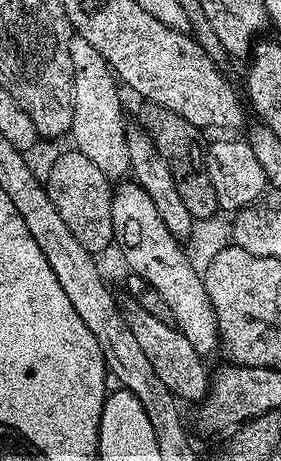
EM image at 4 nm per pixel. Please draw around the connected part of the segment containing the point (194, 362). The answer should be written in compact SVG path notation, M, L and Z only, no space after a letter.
M132 299L122 300L120 306L121 312L125 314L127 327L131 327L136 341L139 342L139 348L143 351L143 355L147 355L155 375L163 379L167 391L171 391L174 397L182 402L200 403L204 400L211 384L210 370L205 370L206 358L197 353L195 347L191 347L191 343L187 343L187 339L177 330L176 325L163 319L155 319L155 315L143 311L143 307L139 307L139 303L135 303Z

